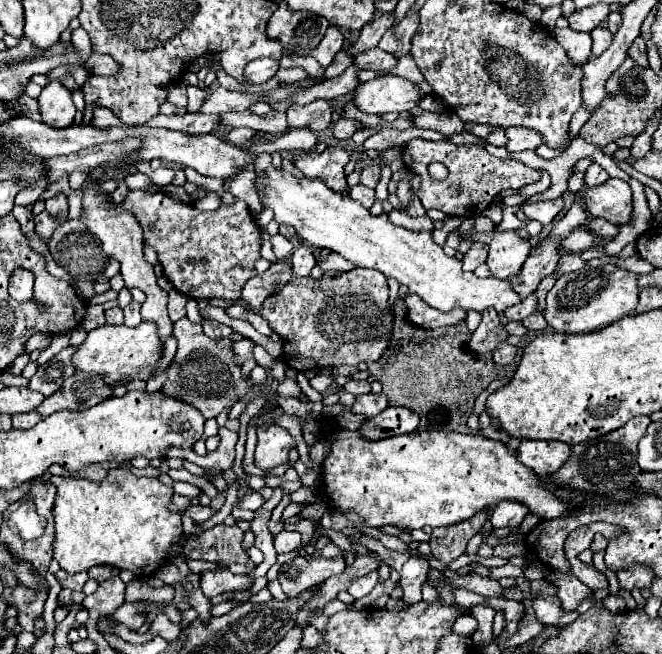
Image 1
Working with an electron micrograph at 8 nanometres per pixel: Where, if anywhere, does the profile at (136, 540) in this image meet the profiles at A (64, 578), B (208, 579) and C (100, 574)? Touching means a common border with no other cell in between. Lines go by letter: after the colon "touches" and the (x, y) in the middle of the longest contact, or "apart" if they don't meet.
A: touches (74, 572)
B: apart
C: touches (104, 565)

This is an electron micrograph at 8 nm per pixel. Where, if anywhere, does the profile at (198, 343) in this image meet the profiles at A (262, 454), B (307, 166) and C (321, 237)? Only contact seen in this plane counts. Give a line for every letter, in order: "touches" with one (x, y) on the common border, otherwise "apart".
A: apart
B: apart
C: apart

